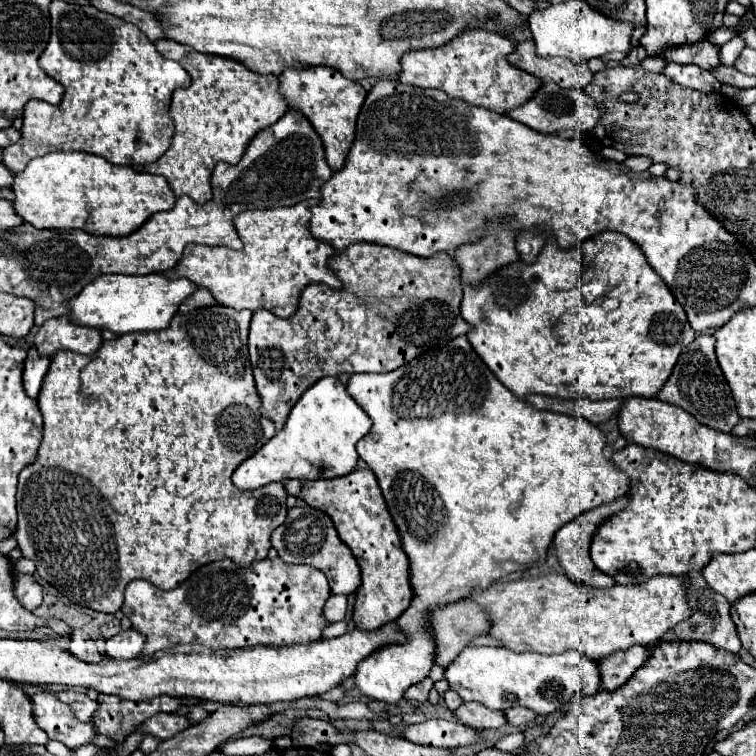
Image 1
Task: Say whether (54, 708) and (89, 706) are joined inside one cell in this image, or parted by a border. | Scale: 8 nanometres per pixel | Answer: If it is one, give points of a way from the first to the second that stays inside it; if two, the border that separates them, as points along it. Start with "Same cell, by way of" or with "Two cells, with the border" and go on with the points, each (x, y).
Two cells, with the border (57, 694), (57, 696), (60, 698), (60, 701), (67, 703), (72, 708), (73, 714), (75, 714), (75, 716), (80, 721), (90, 721)

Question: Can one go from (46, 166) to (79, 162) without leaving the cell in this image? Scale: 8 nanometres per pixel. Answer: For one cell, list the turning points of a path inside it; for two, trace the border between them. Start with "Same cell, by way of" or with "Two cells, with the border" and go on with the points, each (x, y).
Same cell, by way of (63, 166)

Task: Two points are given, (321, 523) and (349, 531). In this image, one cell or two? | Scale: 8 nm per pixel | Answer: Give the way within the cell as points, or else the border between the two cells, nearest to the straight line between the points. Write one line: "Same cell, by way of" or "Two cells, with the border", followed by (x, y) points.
Two cells, with the border (306, 505), (329, 515), (330, 519), (334, 522), (334, 527), (337, 529), (340, 539), (352, 550), (361, 573), (361, 585), (355, 593)

